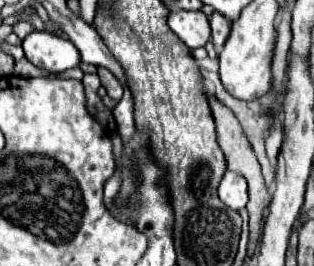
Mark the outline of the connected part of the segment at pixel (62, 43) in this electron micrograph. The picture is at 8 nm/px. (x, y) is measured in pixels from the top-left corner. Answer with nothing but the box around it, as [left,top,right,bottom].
[22,31,80,73]

